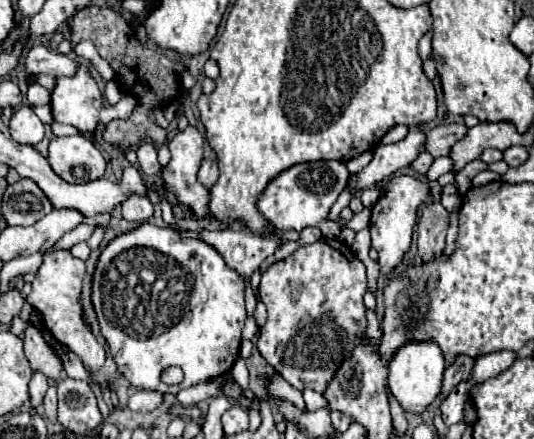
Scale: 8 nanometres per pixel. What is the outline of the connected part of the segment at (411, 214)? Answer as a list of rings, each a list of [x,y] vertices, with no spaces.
[[[402,175],[394,177],[384,187],[384,195],[372,207],[372,217],[370,217],[372,247],[378,251],[378,265],[382,273],[390,273],[402,261],[402,255],[408,251],[412,241],[412,231],[416,225],[416,211],[426,201],[426,197],[428,197],[428,187],[424,183],[420,183],[412,175]]]

